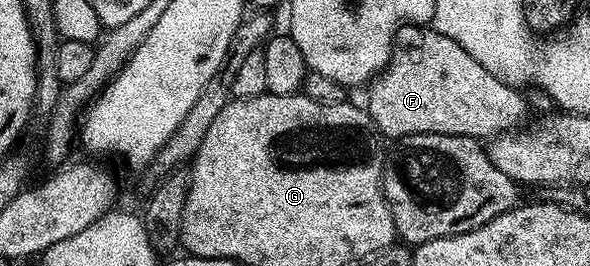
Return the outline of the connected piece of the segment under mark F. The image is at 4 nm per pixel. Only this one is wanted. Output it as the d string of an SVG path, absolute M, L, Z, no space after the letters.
M401 26L396 35L394 53L389 66L374 79L370 90L368 113L379 134L401 140L413 134L459 134L479 140L493 140L500 134L519 129L526 118L526 98L521 89L504 84L484 64L476 64L464 48L448 40L433 28Z

